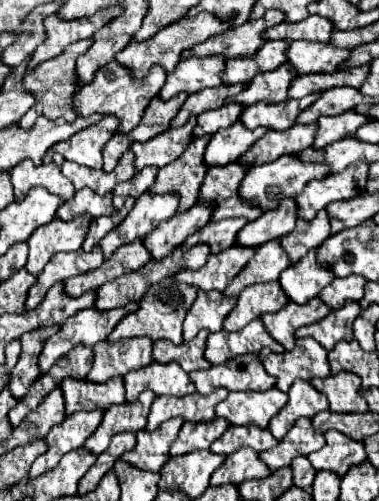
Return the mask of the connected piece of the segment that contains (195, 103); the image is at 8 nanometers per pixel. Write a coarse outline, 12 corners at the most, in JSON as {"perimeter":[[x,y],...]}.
{"perimeter":[[229,85],[203,89],[185,99],[183,109],[201,115],[219,109],[237,89]]}

